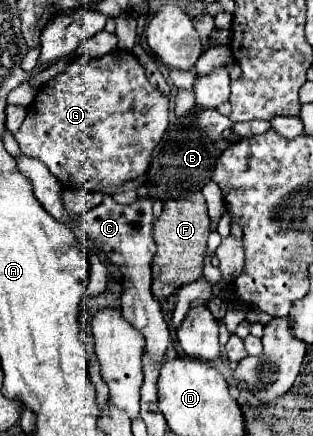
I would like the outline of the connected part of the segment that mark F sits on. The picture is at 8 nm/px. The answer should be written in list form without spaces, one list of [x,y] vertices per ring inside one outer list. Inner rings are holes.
[[[194,193],[186,199],[164,203],[162,215],[154,223],[154,241],[158,251],[152,261],[152,295],[158,301],[166,301],[182,285],[202,277],[202,263],[208,241],[208,209],[202,193]]]

